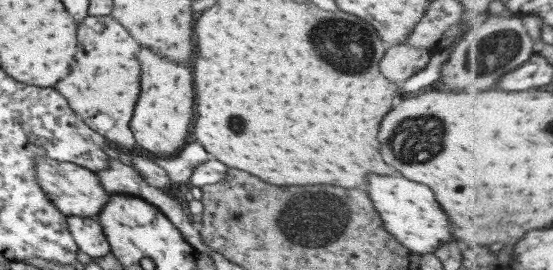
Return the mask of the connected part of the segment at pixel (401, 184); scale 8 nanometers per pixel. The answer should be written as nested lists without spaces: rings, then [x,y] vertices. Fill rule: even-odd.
[[[370,174],[368,176],[368,196],[380,215],[384,228],[412,253],[433,254],[435,248],[452,240],[450,222],[446,220],[444,210],[438,208],[434,194],[426,186],[406,180],[402,176]]]

